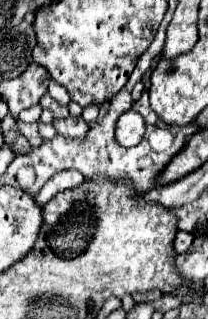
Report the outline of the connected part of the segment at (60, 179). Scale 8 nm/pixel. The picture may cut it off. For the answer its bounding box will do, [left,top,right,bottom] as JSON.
[37,171,85,205]

